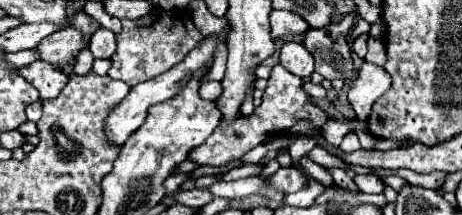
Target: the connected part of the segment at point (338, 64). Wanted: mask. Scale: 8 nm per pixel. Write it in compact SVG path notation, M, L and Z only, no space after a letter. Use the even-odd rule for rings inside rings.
M353 18L331 22L331 26L325 26L323 30L309 30L303 40L305 48L315 58L315 72L319 72L325 80L353 82L357 78L349 44L351 26Z

